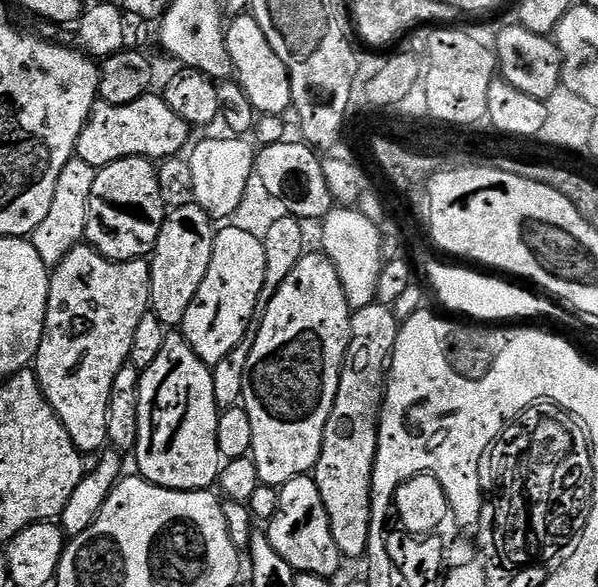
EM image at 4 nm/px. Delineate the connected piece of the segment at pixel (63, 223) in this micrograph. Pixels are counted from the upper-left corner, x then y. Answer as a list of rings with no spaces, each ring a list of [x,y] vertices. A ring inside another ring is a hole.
[[[77,156],[64,164],[64,172],[60,172],[60,180],[56,180],[56,192],[52,195],[52,208],[48,208],[48,216],[44,216],[40,228],[29,235],[28,241],[40,252],[40,260],[44,260],[47,268],[53,268],[72,252],[85,239],[86,217],[92,196],[92,184],[96,180],[98,170],[92,164],[84,164]]]

